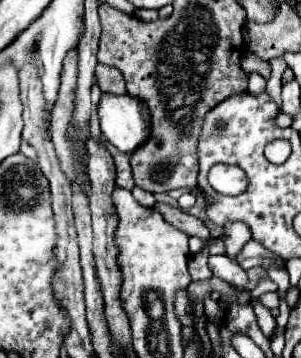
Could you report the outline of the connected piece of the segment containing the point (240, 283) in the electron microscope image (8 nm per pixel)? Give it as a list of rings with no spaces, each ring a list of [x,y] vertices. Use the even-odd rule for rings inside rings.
[[[212,255],[208,259],[208,265],[210,265],[210,269],[212,269],[212,273],[216,277],[228,281],[236,289],[244,289],[248,285],[246,271],[236,261],[232,261],[230,257],[226,257],[226,255]]]

